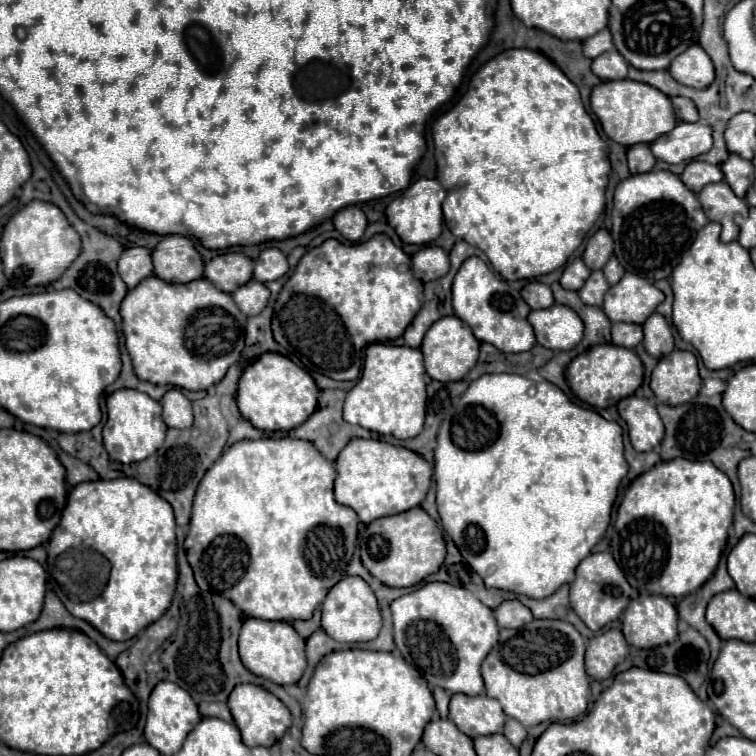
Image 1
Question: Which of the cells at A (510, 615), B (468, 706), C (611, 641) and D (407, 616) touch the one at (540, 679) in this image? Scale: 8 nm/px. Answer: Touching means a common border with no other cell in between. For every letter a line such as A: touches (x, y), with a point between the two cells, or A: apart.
A: touches (517, 626)
B: touches (498, 702)
C: touches (584, 662)
D: touches (483, 660)

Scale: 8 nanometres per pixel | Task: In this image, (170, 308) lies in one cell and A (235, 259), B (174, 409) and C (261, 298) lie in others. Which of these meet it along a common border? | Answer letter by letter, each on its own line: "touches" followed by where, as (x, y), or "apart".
A: touches (215, 286)
B: touches (179, 388)
C: touches (237, 306)

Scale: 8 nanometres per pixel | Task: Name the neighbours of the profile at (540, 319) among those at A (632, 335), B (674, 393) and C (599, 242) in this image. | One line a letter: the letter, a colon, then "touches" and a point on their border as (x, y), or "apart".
A: apart
B: apart
C: apart

